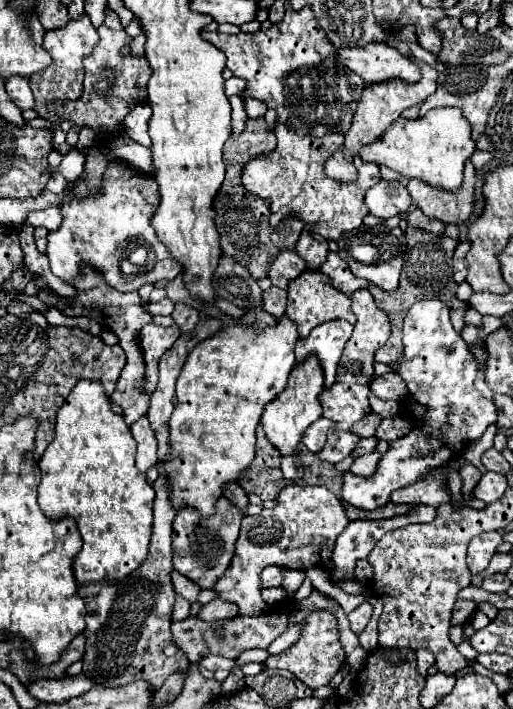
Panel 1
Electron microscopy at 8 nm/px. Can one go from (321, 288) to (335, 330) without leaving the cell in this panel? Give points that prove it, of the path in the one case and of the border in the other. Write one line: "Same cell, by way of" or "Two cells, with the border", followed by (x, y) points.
Two cells, with the border (300, 338), (307, 338), (315, 327), (318, 327), (319, 325), (326, 323), (327, 321), (332, 321), (335, 319), (344, 319), (345, 321), (354, 324)

